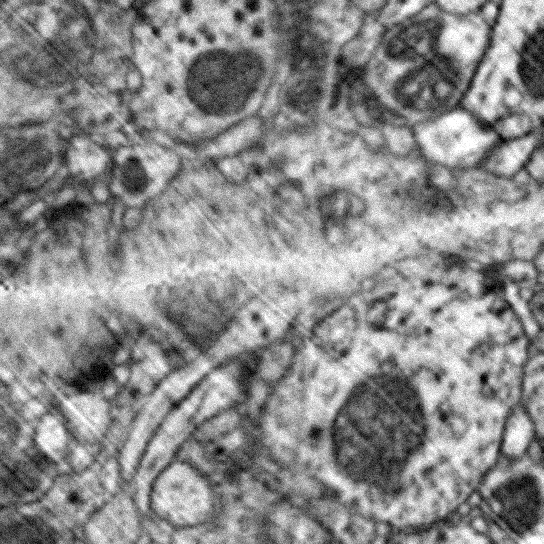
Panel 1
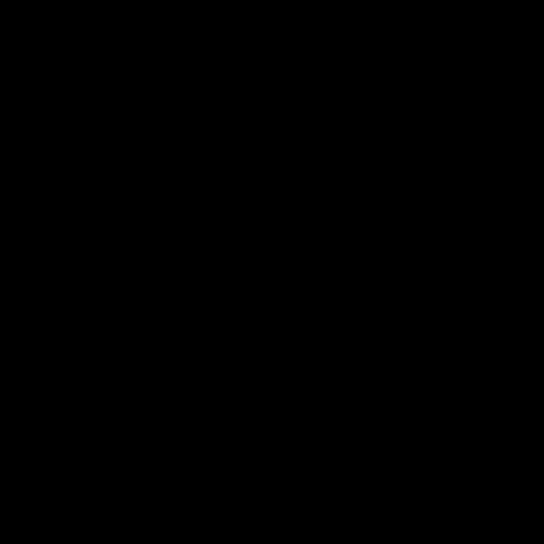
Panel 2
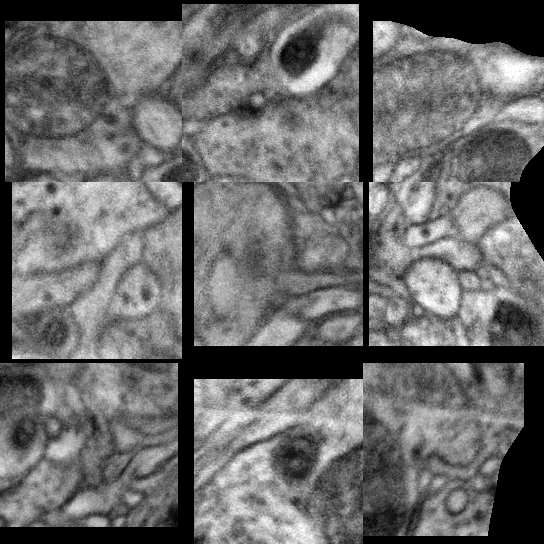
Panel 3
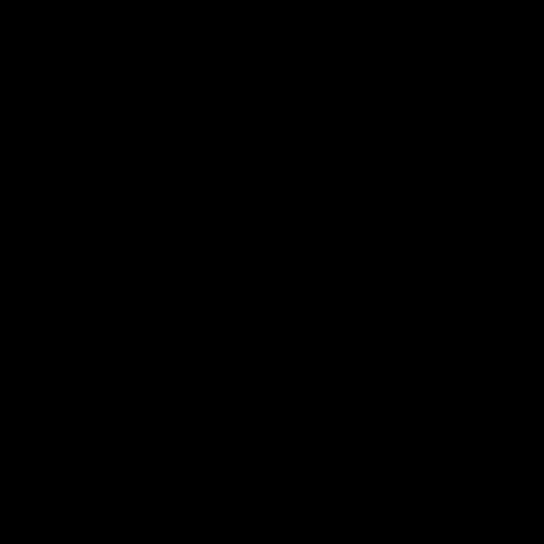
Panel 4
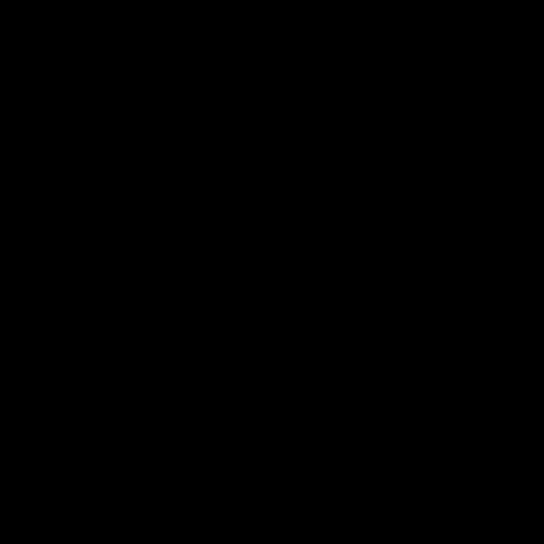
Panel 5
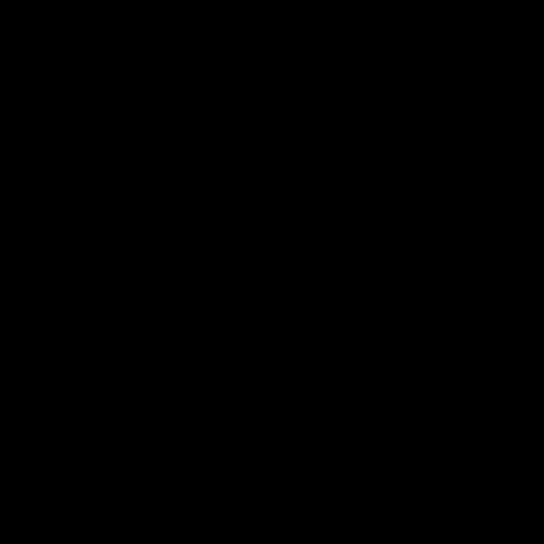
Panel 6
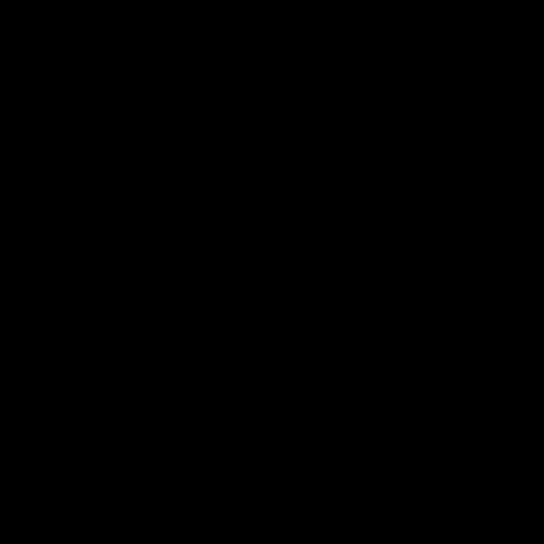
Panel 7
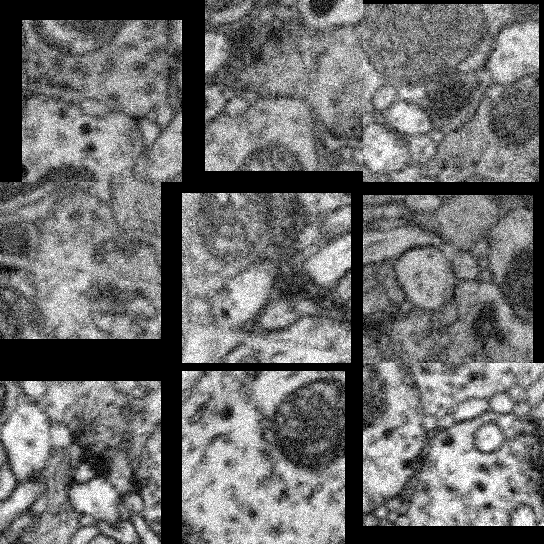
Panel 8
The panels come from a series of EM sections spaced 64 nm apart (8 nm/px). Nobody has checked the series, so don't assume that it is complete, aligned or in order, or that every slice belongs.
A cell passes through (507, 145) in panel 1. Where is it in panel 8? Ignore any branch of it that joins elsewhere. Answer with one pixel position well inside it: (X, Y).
(24, 495)

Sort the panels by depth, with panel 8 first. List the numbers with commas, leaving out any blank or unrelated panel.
8, 1, 3

